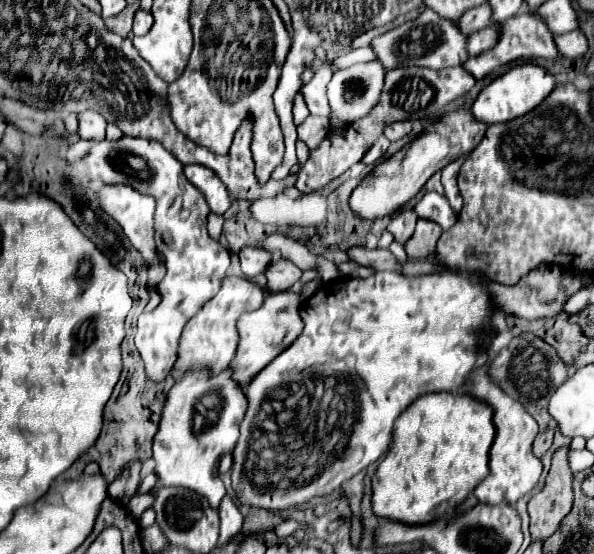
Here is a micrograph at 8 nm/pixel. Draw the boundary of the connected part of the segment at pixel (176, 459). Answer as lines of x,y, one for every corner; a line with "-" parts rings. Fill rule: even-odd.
208,369
186,371
180,377
176,377
174,385
166,393
160,429
154,437
154,461
156,461
156,475
160,477
160,483
164,487
192,489
204,495
212,509
218,509
222,497
226,495
222,479
216,475
216,467
220,463
220,457
234,449
240,436
240,423
247,409
244,391
230,377
232,377
232,369
226,369
216,377
210,377
-
210,391
216,391
220,395
222,408
219,415
221,416
209,428
194,433
194,411
198,409
196,405

